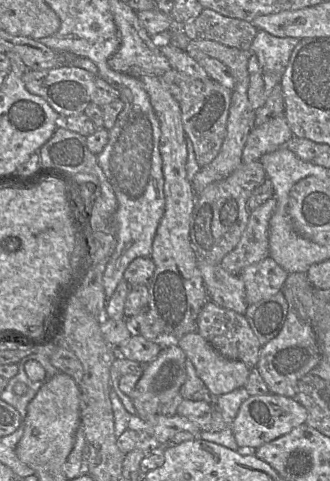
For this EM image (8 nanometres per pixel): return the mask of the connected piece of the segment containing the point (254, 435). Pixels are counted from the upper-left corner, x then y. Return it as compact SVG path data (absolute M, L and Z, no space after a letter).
M268 393L250 396L245 400L231 425L227 424L222 413L214 408L210 431L219 432L230 427L239 447L242 449L257 449L305 424L307 417L307 410L295 398Z

